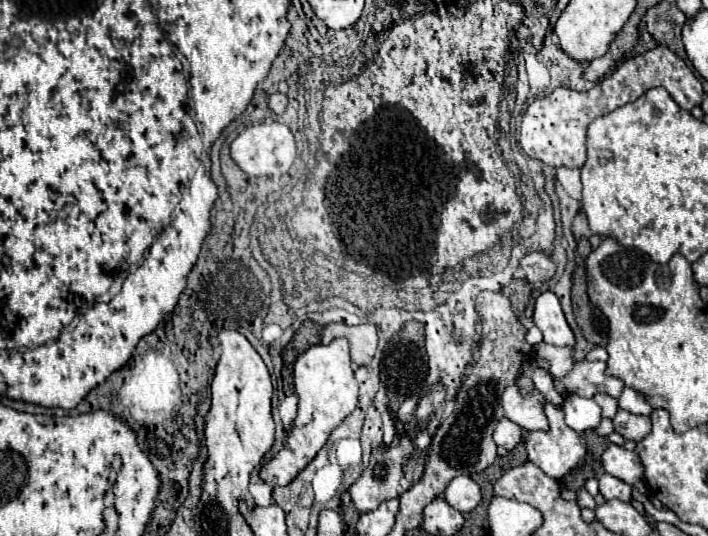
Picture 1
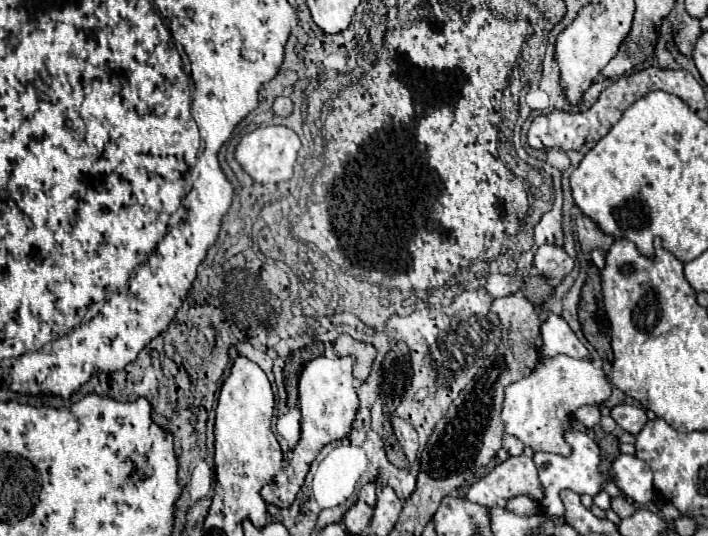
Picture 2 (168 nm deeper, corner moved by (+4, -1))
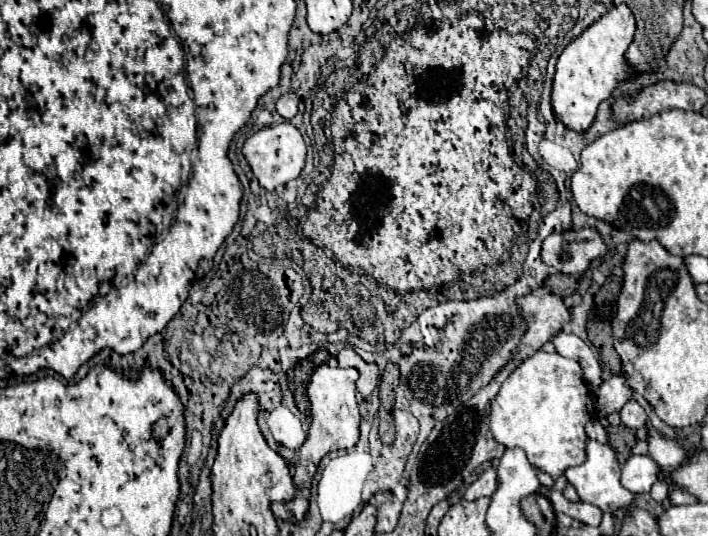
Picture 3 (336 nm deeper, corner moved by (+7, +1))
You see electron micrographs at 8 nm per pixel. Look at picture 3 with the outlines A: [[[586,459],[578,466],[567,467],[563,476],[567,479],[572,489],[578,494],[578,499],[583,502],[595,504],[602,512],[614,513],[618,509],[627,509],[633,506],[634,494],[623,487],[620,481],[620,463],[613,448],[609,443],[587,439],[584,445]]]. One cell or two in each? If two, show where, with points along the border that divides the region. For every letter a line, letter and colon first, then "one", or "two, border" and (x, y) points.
A: one

